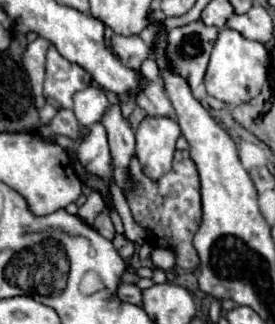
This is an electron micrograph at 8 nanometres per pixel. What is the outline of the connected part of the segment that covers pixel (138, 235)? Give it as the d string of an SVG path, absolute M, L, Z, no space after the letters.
M110 180L110 184L112 184L112 194L114 194L114 206L118 208L118 212L120 212L120 216L122 216L122 220L126 222L126 226L124 226L124 236L130 240L130 242L134 242L134 244L144 244L146 242L146 234L144 234L144 230L134 222L134 218L132 218L132 214L130 214L130 210L126 210L128 208L128 204L124 204L120 198L124 198L122 196L122 192L114 186L114 182Z

